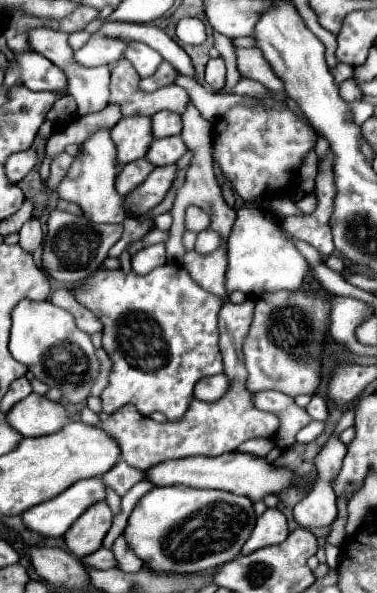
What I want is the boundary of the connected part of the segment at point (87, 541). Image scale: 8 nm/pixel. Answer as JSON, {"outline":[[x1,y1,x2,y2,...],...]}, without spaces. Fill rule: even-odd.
{"outline":[[101,500,89,506,63,536,69,552,75,554,77,558,85,556,85,552,95,552,101,546,105,534,109,532,111,522,113,512,107,506,107,502]]}

